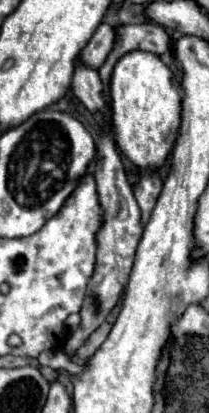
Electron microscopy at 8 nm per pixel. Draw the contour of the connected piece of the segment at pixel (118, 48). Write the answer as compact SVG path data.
M145 21L135 26L121 26L115 30L115 48L111 50L105 66L101 66L99 76L105 84L105 92L109 92L109 76L115 66L115 62L127 54L129 50L145 50L153 52L157 56L165 54L169 50L169 34L167 30L152 21Z

